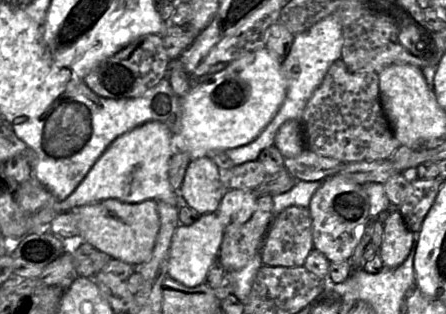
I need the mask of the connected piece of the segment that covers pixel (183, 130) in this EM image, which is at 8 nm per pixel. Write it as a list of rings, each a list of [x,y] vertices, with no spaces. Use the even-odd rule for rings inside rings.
[[[266,48],[247,53],[240,58],[233,60],[220,71],[209,73],[201,77],[191,76],[188,93],[180,98],[181,119],[179,130],[173,133],[174,153],[186,152],[192,159],[198,159],[206,157],[207,154],[213,150],[233,149],[251,143],[274,118],[285,100],[286,91],[286,80],[282,73],[282,64],[279,63]]]

